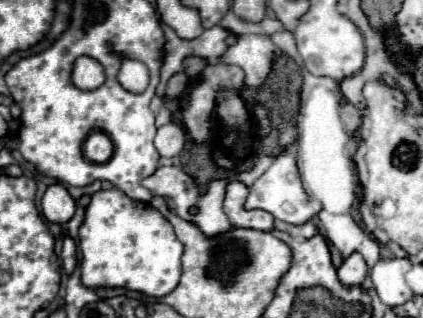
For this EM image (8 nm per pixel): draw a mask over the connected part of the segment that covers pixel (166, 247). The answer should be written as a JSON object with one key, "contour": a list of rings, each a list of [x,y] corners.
{"contour":[[[116,188],[92,196],[80,228],[80,250],[82,282],[88,288],[120,286],[160,298],[170,294],[180,280],[184,246],[176,240],[168,220],[150,204],[132,200]]]}

